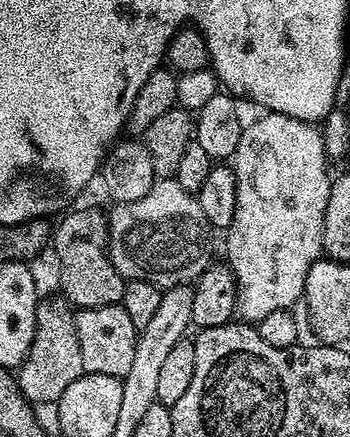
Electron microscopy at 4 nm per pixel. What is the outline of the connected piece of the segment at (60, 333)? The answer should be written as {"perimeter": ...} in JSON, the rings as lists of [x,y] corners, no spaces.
{"perimeter":[[[65,300],[39,301],[36,308],[36,332],[28,356],[16,370],[18,391],[32,404],[57,404],[64,388],[84,373],[80,360],[80,336],[76,332],[75,307]]]}

